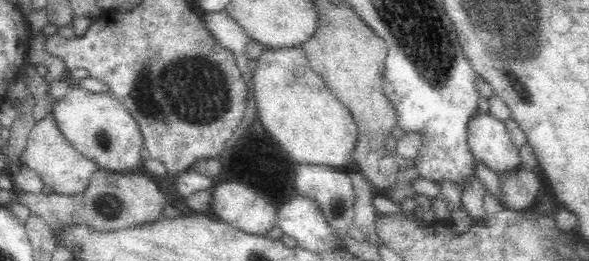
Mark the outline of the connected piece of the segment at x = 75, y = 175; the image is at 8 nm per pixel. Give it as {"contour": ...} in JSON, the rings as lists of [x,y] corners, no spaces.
{"contour":[[[48,115],[44,121],[40,121],[36,127],[32,127],[27,137],[27,145],[21,156],[23,164],[30,166],[40,176],[45,187],[50,193],[67,195],[68,197],[82,197],[88,191],[88,185],[92,175],[98,166],[94,161],[87,159],[61,134],[61,131],[52,122],[52,116]]]}

